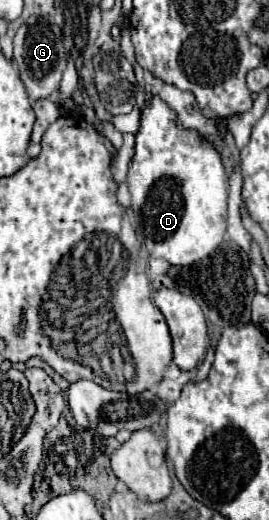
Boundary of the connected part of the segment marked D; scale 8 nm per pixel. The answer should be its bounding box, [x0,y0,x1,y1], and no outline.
[128,97,228,267]

